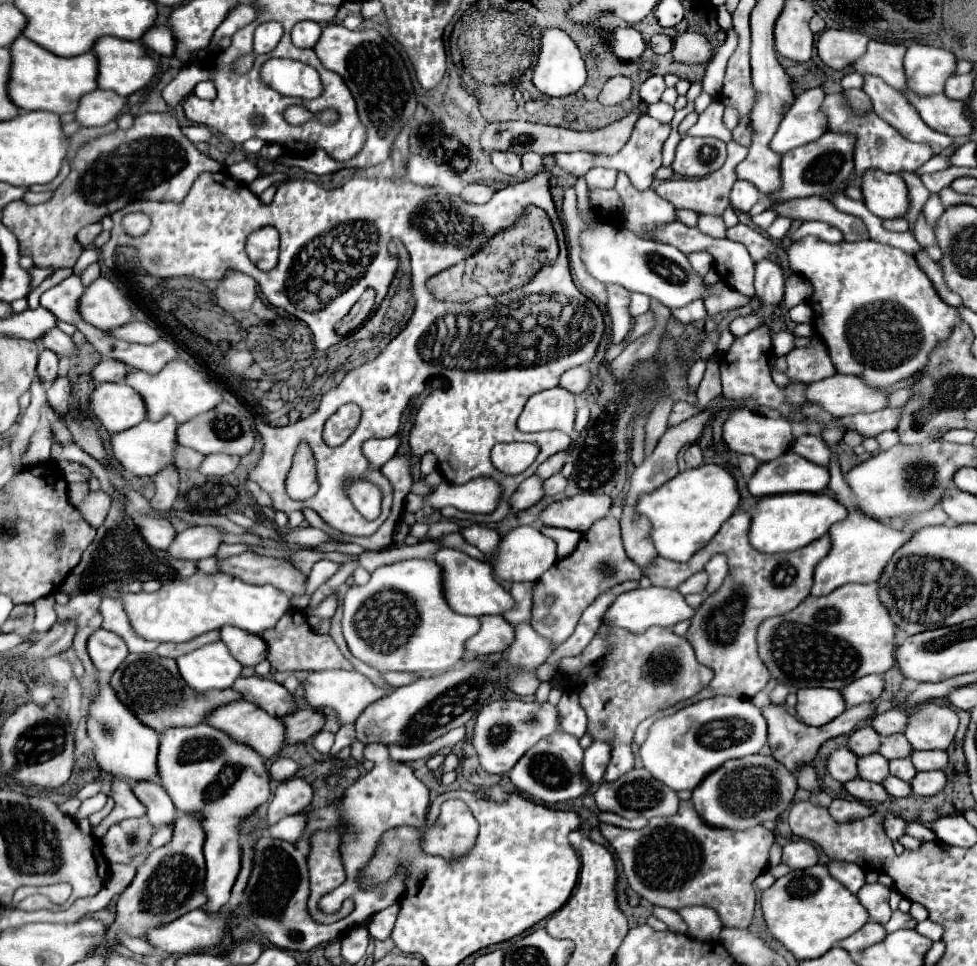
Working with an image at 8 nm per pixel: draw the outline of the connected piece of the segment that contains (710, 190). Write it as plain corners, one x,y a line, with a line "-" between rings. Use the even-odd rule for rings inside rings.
730,141
728,143
728,159
726,163
716,171
716,173
710,173
708,177
704,179
672,179
672,181
662,181
658,187
656,187
656,193
670,201
676,209
690,209
698,215
722,215
724,209
730,205
728,203
728,195
730,195
730,189
734,185
734,169
736,165
744,159
748,154
748,148
738,145
736,141

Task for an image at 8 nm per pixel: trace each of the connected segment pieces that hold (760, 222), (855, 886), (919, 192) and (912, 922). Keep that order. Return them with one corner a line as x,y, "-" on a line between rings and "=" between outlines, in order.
766,209
766,211
761,214
752,217
752,221
758,225
762,229
768,229
770,225
772,225
772,221
778,217
778,213
776,211
772,211
772,209
=
828,861
830,875
836,877
850,893
858,893
858,889
866,883
866,871
854,863
844,863
844,861
=
906,171
906,173
900,173
900,177
902,177
902,179
906,181
906,185
908,185
910,209
908,209
908,213
906,213
906,221
908,221
908,225
910,225
910,233
914,233
914,223
916,223
918,215
922,213
926,201
930,199
930,191
922,185
918,173
=
894,911
892,919
884,925
888,933
894,933
898,929
914,929
914,927
916,927
916,919
910,913
902,913
902,911

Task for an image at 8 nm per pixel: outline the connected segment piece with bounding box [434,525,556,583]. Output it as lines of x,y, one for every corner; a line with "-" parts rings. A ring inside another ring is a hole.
524,525
524,527
516,527
516,529
508,531
500,539
498,549
494,553
490,553
490,555
484,555
480,549
474,549
472,545
466,543
460,532
442,535
434,539
434,541
440,543
442,547
445,547
446,544
458,550
461,550
462,543
464,553
468,553
474,559
482,559
482,561
492,563
496,579
510,581
510,583
514,583
514,581
538,581
556,563
556,543
552,539
548,539
546,535
542,535
540,529
532,527
532,525

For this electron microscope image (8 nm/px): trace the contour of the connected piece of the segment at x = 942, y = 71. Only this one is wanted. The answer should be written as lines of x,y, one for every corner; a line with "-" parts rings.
914,43
904,57
908,87
920,95
942,93
946,79
956,75
956,55
948,49

